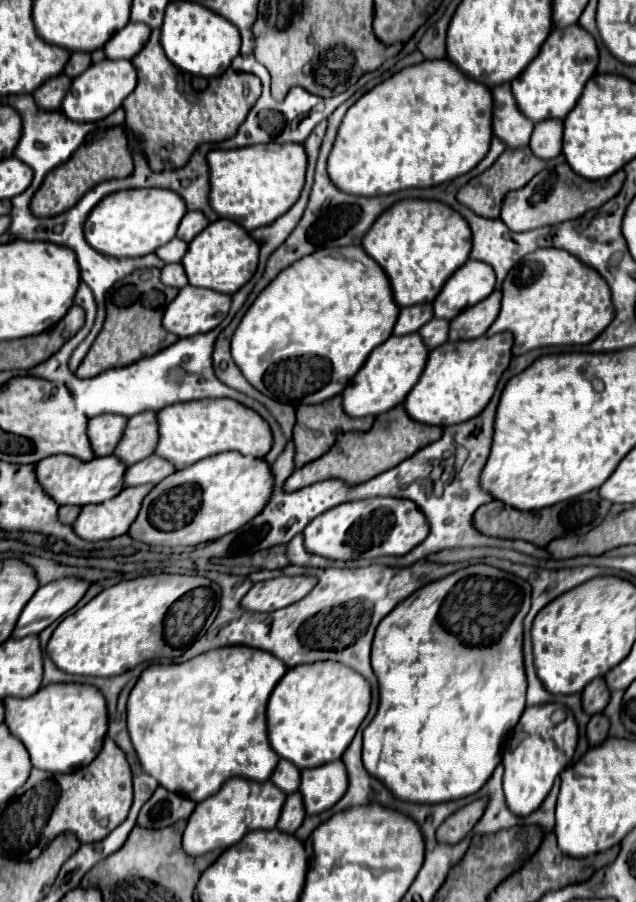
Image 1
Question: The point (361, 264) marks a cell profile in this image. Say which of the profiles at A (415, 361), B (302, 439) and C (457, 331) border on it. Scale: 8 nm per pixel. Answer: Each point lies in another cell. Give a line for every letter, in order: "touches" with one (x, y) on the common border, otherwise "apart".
A: touches (364, 362)
B: touches (320, 402)
C: apart

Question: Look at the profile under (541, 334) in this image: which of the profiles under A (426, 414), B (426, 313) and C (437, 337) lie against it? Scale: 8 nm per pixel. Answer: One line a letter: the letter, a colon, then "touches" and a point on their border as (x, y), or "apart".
A: touches (502, 332)
B: apart
C: apart

